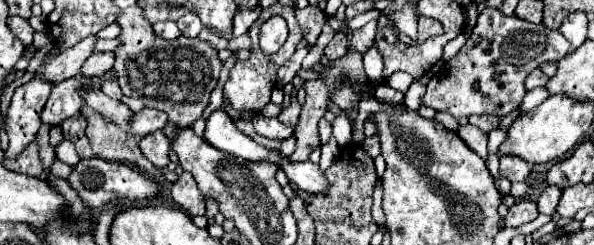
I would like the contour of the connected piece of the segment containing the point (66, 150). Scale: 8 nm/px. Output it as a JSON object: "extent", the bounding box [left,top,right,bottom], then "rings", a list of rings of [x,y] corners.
{"extent":[56,138,80,166],"rings":[[[66,138],[56,146],[56,156],[58,156],[58,160],[62,160],[62,162],[66,162],[66,164],[72,164],[72,166],[76,166],[76,164],[80,162],[80,158],[78,158],[78,154],[76,154],[76,148],[74,148],[72,142],[66,140]]]}

